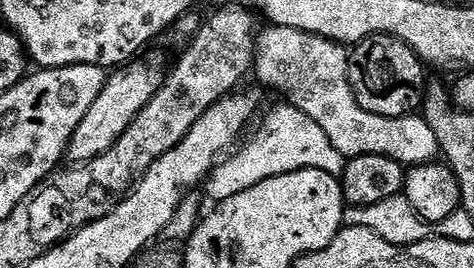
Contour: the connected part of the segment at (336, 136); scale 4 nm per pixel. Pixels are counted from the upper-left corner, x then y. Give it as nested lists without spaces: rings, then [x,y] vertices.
[[[268,25],[266,29],[264,34],[262,31],[258,35],[255,43],[254,77],[259,77],[269,89],[284,94],[287,97],[284,99],[301,112],[305,112],[305,116],[317,120],[317,124],[321,124],[321,132],[329,136],[333,148],[337,148],[337,152],[341,152],[344,159],[376,154],[377,156],[389,156],[397,160],[404,168],[424,166],[426,162],[436,161],[440,153],[437,136],[433,136],[433,128],[429,128],[424,118],[421,116],[382,118],[373,112],[365,112],[359,107],[347,79],[349,50],[346,45],[288,26]]]

